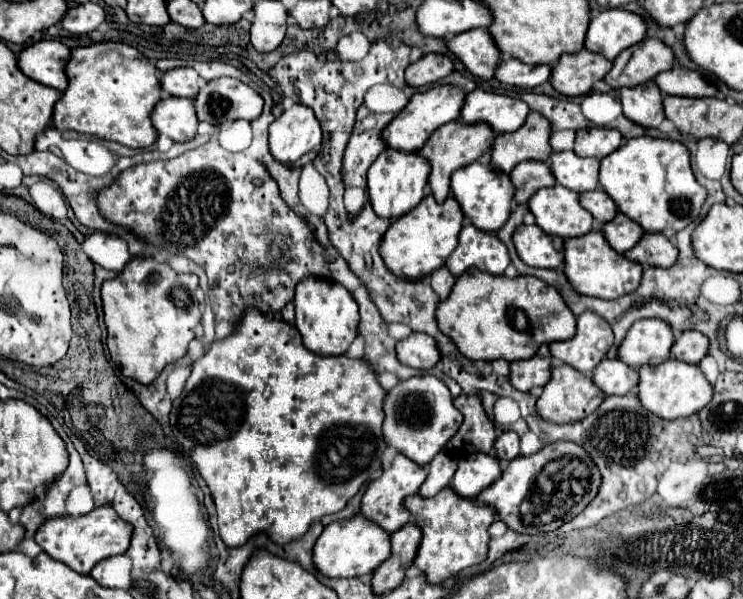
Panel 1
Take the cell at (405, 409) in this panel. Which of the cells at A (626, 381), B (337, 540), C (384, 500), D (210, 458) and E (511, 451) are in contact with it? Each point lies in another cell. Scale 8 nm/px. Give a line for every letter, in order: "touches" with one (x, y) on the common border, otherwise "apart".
A: apart
B: apart
C: touches (411, 460)
D: touches (383, 420)
E: apart

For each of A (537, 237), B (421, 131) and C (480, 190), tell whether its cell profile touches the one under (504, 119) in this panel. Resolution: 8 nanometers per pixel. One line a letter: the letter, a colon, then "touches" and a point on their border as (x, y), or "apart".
A: apart
B: touches (462, 106)
C: apart

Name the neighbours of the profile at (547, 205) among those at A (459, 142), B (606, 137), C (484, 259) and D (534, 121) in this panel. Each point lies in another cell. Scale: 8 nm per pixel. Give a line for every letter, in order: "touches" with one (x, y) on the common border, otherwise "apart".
A: apart
B: apart
C: apart
D: apart

